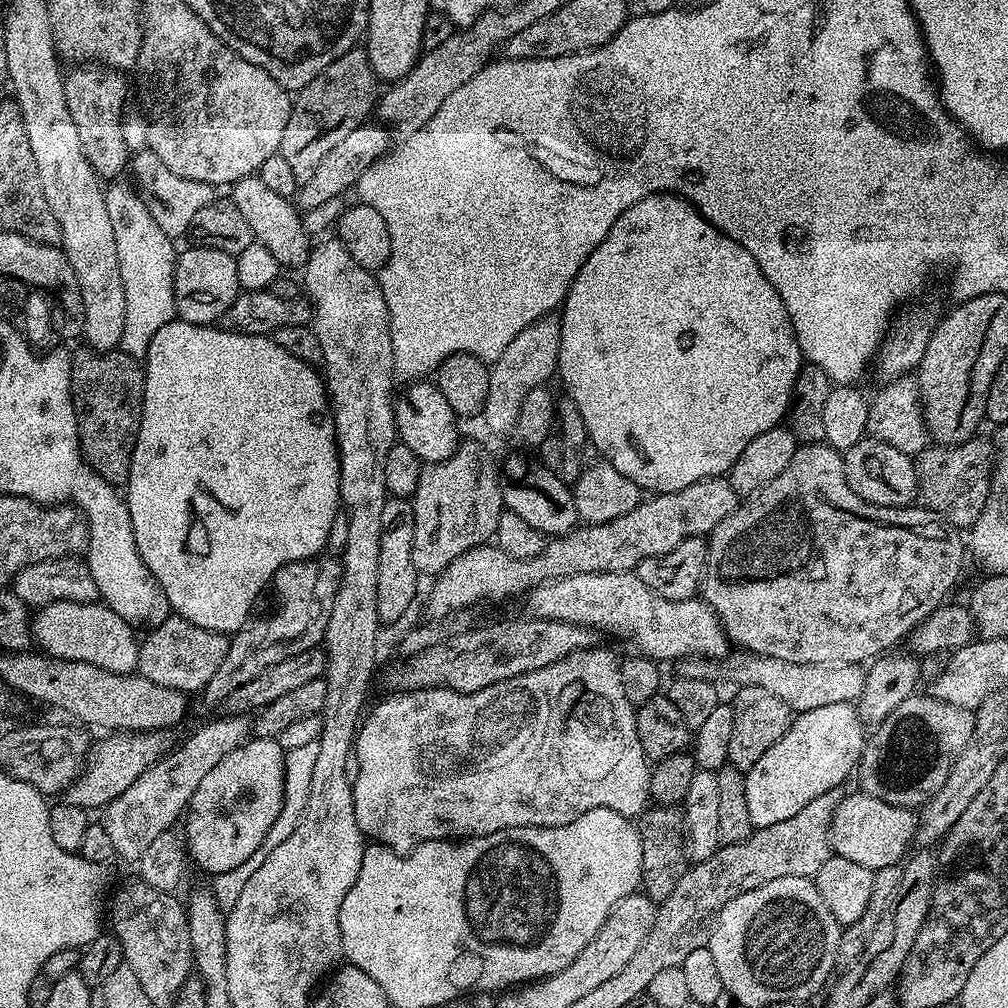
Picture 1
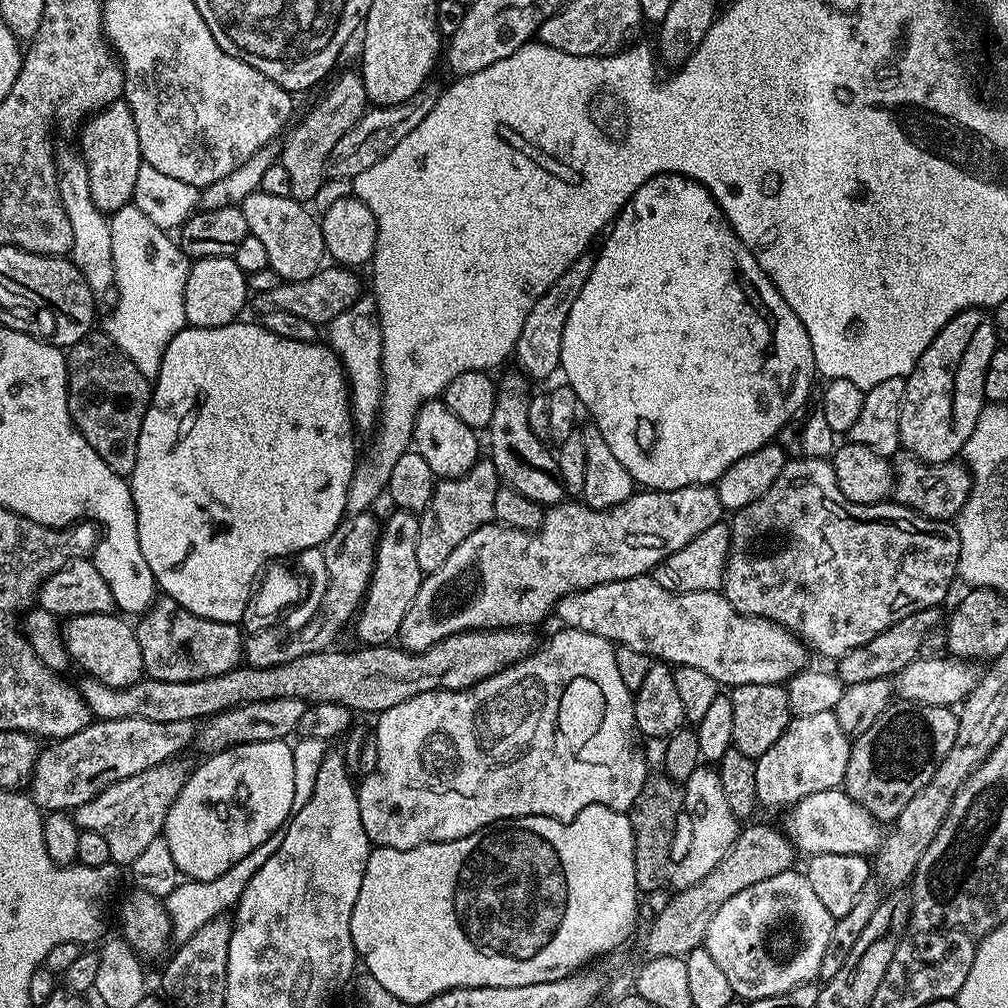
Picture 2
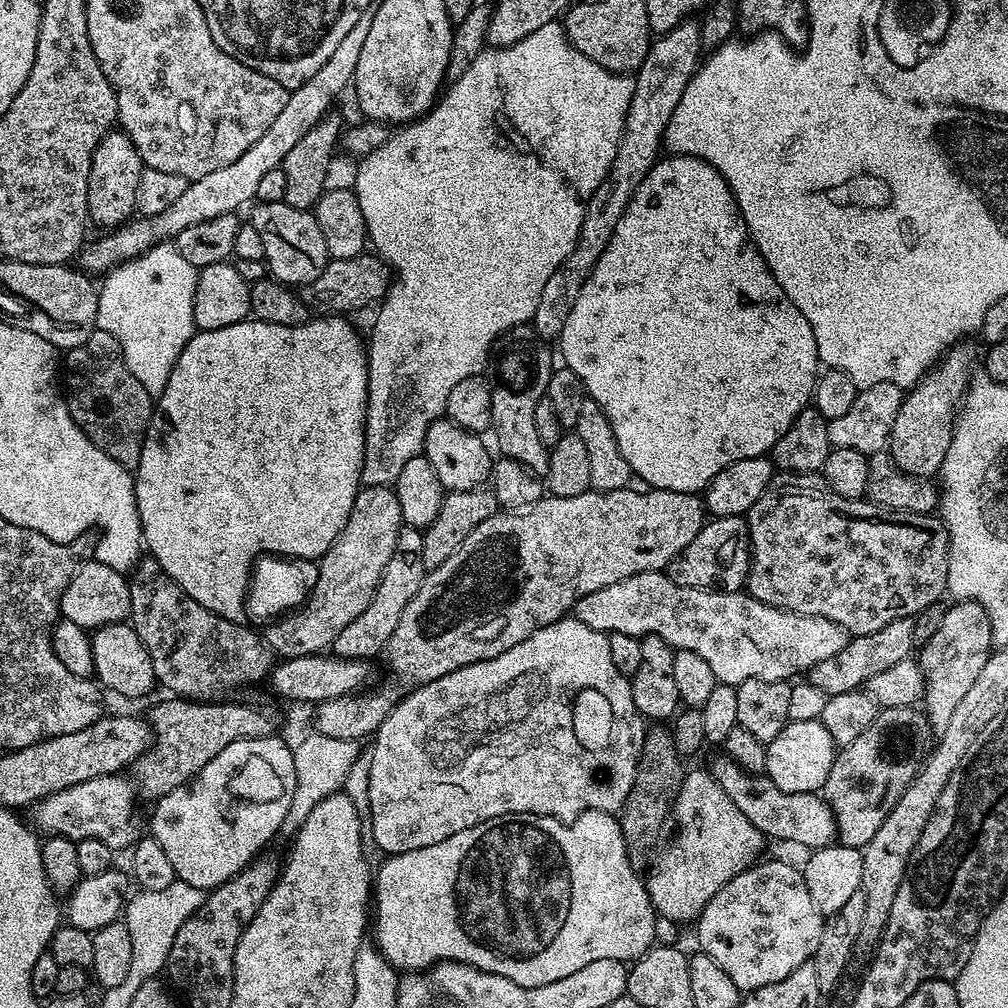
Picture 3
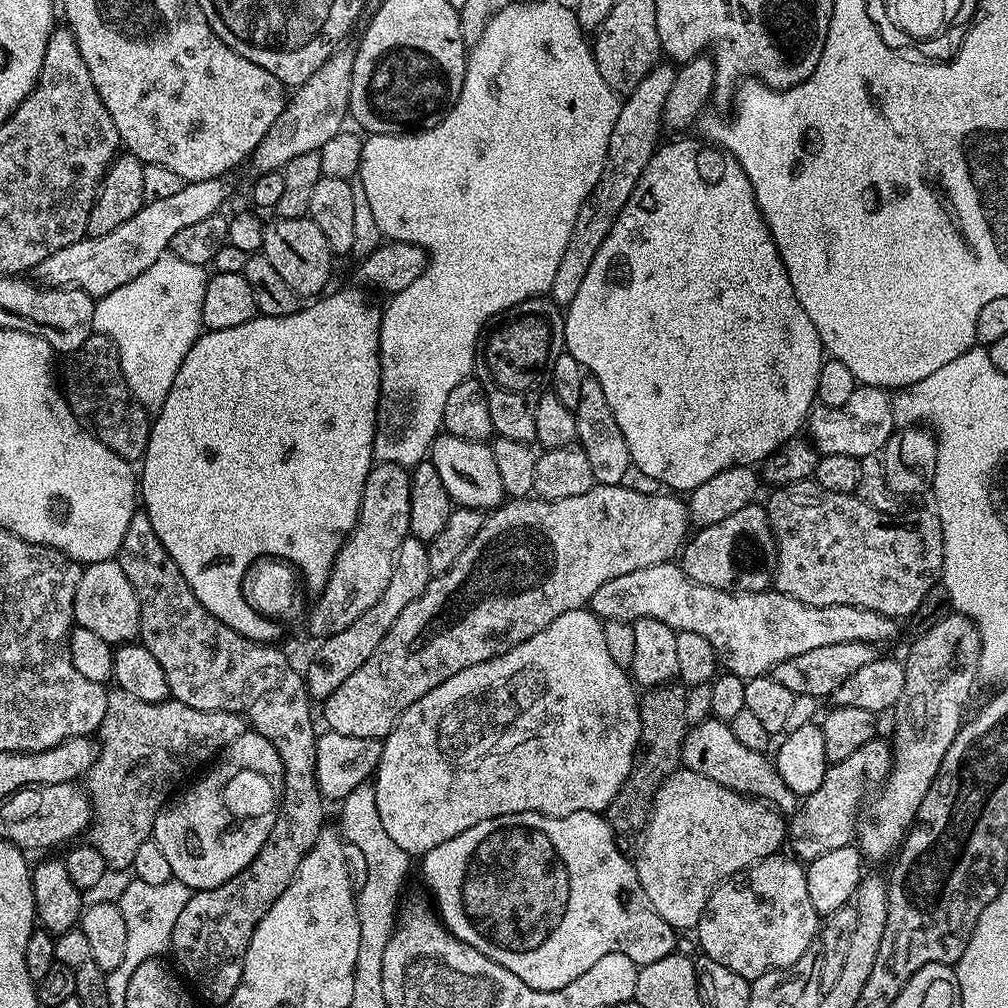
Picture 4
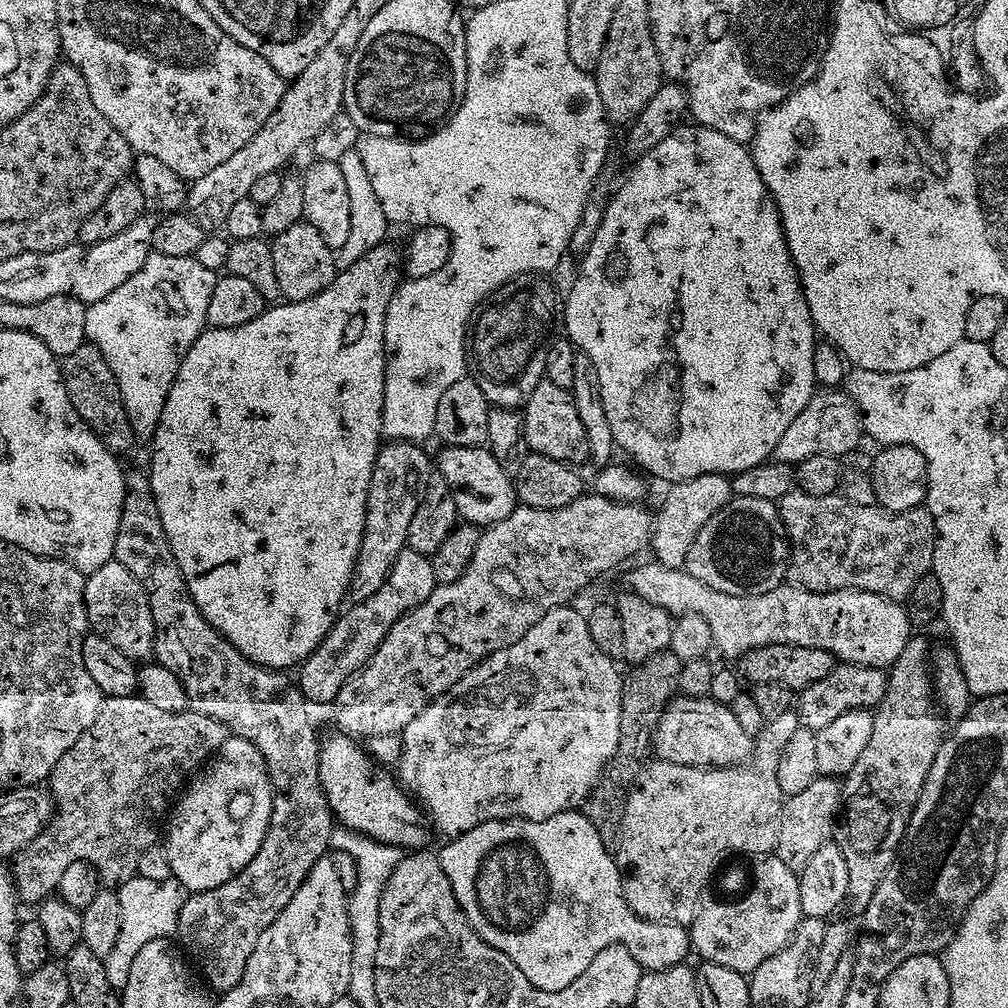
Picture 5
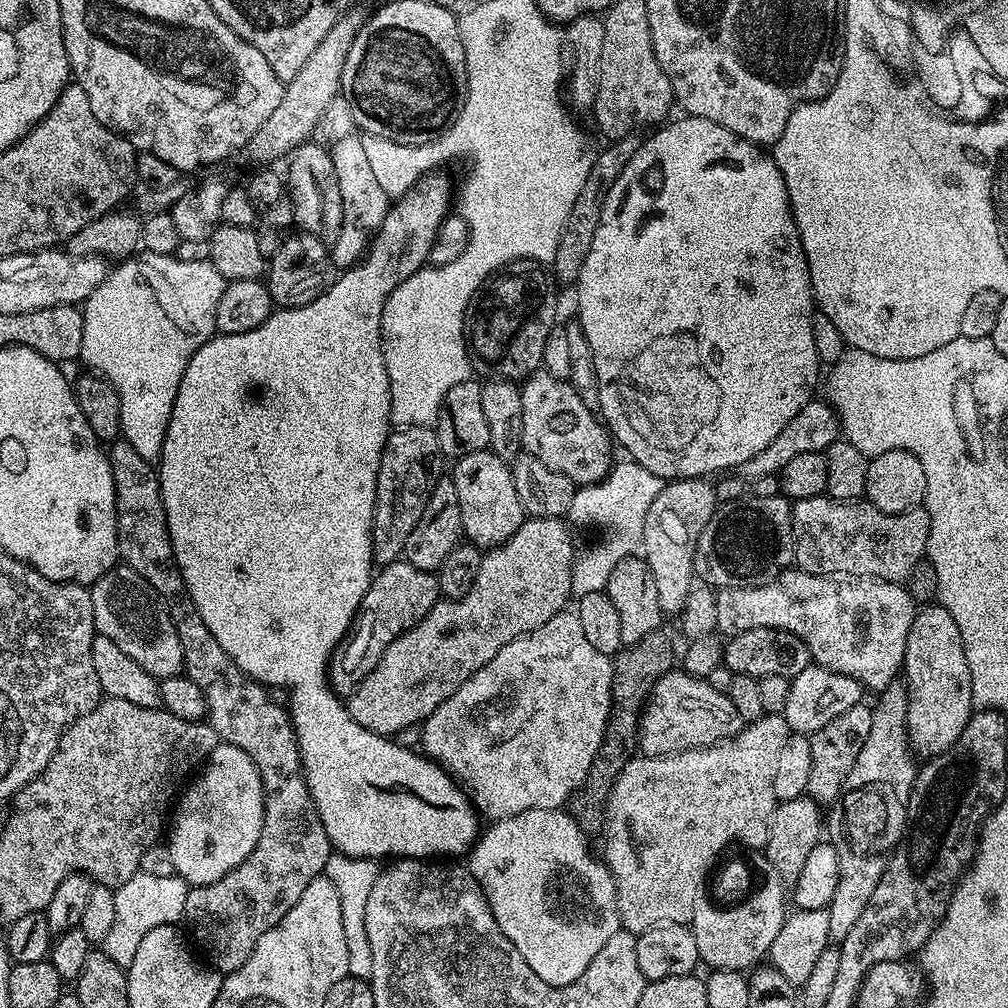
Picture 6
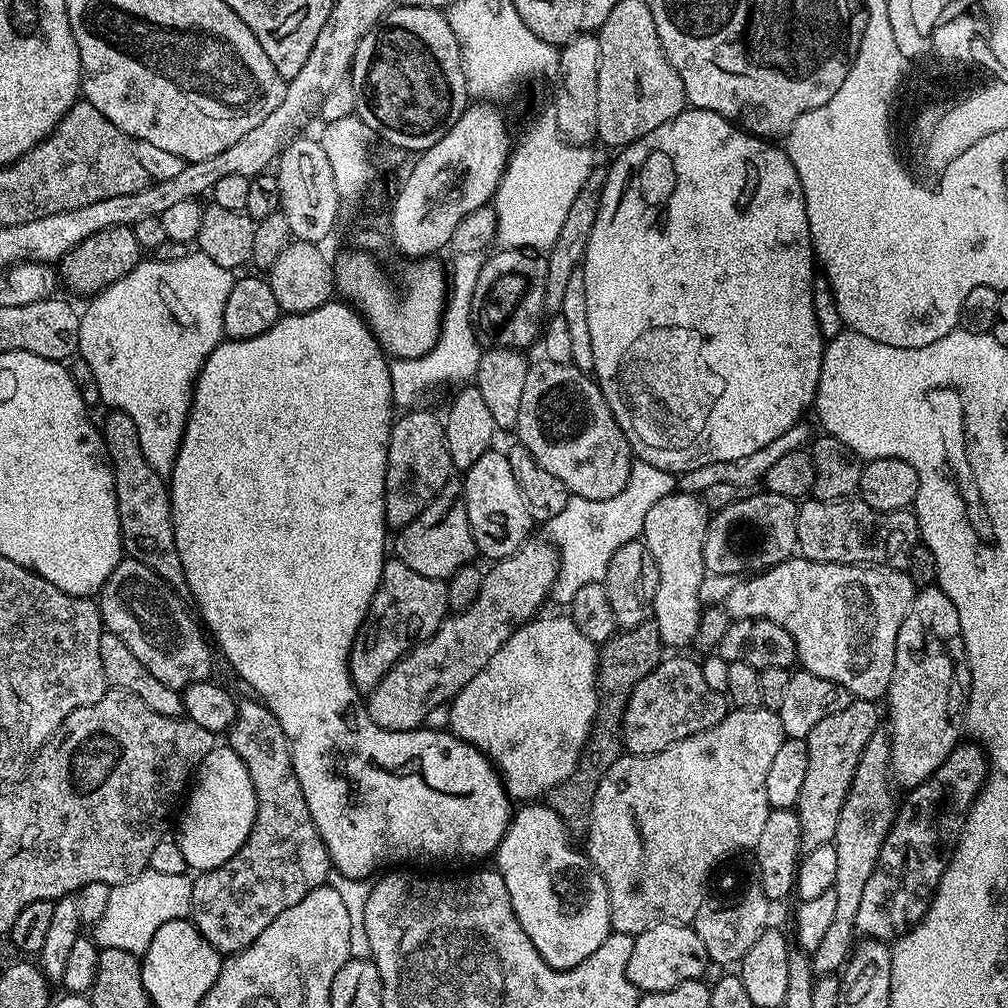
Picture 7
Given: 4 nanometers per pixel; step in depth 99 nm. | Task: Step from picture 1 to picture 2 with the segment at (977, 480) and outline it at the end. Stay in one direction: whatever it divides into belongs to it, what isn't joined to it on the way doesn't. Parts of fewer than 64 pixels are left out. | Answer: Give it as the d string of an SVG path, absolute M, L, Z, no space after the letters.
M899 451L890 460L892 466L892 496L895 503L914 510L931 520L955 521L962 506L970 498L972 473L967 464L959 459L947 460L941 464L927 464L909 452Z

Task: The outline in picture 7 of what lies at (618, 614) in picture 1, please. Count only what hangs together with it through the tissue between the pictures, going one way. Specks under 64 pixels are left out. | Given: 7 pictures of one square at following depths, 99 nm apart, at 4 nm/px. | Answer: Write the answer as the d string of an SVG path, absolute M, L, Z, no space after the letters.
M796 554L793 555L791 560L783 560L780 564L775 564L774 567L767 568L765 572L757 572L749 575L747 578L741 579L740 584L734 586L734 590L730 590L726 607L729 616L733 620L769 620L778 626L782 626L782 630L786 630L786 634L790 634L790 638L794 638L796 659L803 671L810 674L818 674L818 678L830 678L830 682L838 682L838 686L846 686L846 690L851 692L855 699L880 702L887 697L890 678L894 674L894 650L898 642L898 630L902 626L902 622L914 602L917 591L918 585L908 577L907 571L901 570L896 566L823 564L822 562L814 562L813 560L805 560L803 556Z

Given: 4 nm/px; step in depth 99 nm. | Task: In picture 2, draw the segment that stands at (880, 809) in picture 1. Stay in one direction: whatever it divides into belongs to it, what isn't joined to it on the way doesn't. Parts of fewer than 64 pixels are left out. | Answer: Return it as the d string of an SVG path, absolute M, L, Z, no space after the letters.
M843 787L810 794L791 805L783 816L784 835L791 840L794 848L801 853L808 852L809 857L818 854L854 854L871 857L879 850L885 834L881 821L875 820L866 809L858 806L854 798L845 794Z

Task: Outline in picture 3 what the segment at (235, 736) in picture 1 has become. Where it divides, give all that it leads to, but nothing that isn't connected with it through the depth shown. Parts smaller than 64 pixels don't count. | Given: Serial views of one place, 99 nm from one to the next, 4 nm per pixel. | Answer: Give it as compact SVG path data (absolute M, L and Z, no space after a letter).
M127 775L99 776L37 800L30 808L31 823L48 836L64 836L74 841L98 838L98 842L106 842L113 850L128 850L142 836L140 820L136 817L136 800L138 793Z

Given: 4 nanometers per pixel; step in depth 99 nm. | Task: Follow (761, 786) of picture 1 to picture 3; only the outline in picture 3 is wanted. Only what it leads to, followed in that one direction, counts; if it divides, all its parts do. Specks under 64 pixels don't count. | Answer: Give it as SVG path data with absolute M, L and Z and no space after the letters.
M789 719L788 725L766 746L766 766L764 772L778 786L778 790L786 790L786 794L819 793L824 787L826 778L830 778L830 766L834 766L834 758L838 746L826 726L820 720Z

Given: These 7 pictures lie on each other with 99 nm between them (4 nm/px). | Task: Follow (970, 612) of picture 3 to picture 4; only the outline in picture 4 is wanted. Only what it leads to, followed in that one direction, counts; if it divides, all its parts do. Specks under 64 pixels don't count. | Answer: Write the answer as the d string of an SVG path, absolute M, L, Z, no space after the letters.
M949 614L942 618L942 622L938 622L938 626L930 626L930 630L919 633L915 639L916 641L908 648L908 657L903 657L902 660L904 685L894 709L896 729L893 730L892 736L890 735L892 754L888 776L875 793L876 801L872 805L869 803L861 811L856 822L854 840L865 861L884 860L888 855L889 859L903 844L908 829L916 821L918 806L922 806L922 798L926 798L926 790L930 790L942 766L942 758L946 750L950 750L954 738L960 733L962 721L965 719L964 703L971 698L972 687L978 684L980 635L970 618L959 614Z

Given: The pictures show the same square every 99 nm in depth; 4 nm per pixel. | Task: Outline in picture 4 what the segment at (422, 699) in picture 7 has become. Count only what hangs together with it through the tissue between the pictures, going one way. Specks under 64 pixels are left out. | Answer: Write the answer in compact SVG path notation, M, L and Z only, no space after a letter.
M596 484L578 498L562 498L561 500L516 498L511 502L501 504L485 519L482 530L474 534L474 542L470 542L462 558L458 558L458 562L450 570L439 573L428 583L427 590L414 602L410 602L410 606L406 606L402 614L398 614L398 622L394 622L386 638L378 642L378 650L374 650L374 654L370 654L370 658L366 658L366 662L362 662L362 666L358 666L358 670L354 670L354 674L350 674L350 678L346 678L346 682L342 682L342 686L338 686L338 690L334 690L334 694L330 694L327 700L323 701L324 720L328 723L325 725L338 734L350 734L350 738L374 738L383 741L385 736L392 733L393 726L409 706L418 702L418 698L422 698L430 690L434 690L434 686L446 682L446 678L458 674L458 670L466 670L466 666L478 666L478 662L486 662L490 658L506 654L514 646L526 642L526 638L538 634L538 630L550 626L550 622L554 622L558 614L566 614L570 610L585 607L591 601L594 590L602 586L602 582L610 578L619 578L622 574L630 574L630 570L642 570L646 566L669 563L683 549L686 537L689 535L690 521L687 503L676 494L659 496L656 492L639 492L636 488L628 487L624 484Z

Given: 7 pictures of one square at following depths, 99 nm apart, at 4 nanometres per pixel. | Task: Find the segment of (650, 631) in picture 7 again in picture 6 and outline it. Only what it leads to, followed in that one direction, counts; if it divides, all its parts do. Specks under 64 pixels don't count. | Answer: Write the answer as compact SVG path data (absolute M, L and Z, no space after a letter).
M660 630L651 632L646 634L646 638L642 638L636 644L621 647L612 660L612 709L608 715L608 729L604 732L602 746L594 758L594 762L582 782L582 786L576 789L572 799L566 805L568 815L574 818L574 822L585 834L599 833L603 829L608 792L612 788L614 781L618 778L618 774L630 759L630 753L628 753L628 728L635 729L639 725L640 709L644 707L644 702L648 698L648 692L652 689L653 682L658 678L662 678L662 674L673 671L672 644L662 633L663 631Z

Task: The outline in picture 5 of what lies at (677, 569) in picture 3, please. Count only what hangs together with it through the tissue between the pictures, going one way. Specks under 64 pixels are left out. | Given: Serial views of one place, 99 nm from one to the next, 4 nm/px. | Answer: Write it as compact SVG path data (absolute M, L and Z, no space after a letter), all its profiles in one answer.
M733 496L726 506L722 506L722 510L708 519L702 530L698 530L698 538L694 538L684 559L683 571L698 578L698 582L706 582L710 590L722 590L722 594L735 596L753 596L766 594L766 590L774 590L785 583L789 555L788 531L784 529L777 501Z

